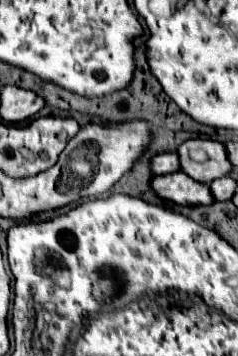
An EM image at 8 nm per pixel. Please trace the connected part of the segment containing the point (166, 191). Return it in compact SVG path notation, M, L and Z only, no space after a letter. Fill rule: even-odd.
M181 171L153 177L151 187L159 197L173 201L177 205L213 205L215 203L207 185L197 183L195 179L187 177Z

